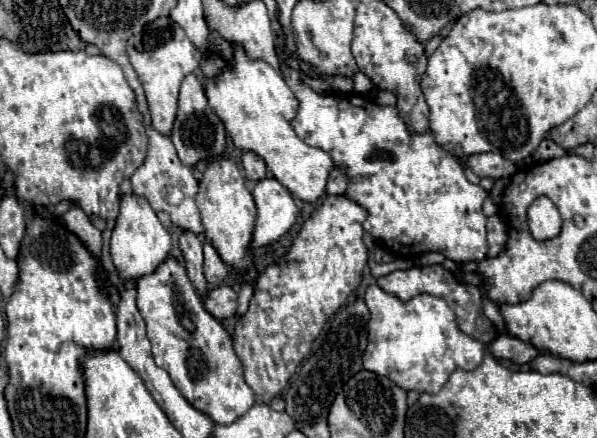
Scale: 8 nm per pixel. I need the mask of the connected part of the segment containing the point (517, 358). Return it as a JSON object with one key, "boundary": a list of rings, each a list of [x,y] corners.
{"boundary":[[[500,334],[490,346],[490,352],[496,356],[496,358],[506,358],[506,360],[512,360],[514,364],[526,364],[526,362],[532,362],[536,356],[540,356],[542,352],[538,348],[534,348],[532,344],[528,342],[522,342],[514,336],[508,336],[508,334]]]}

